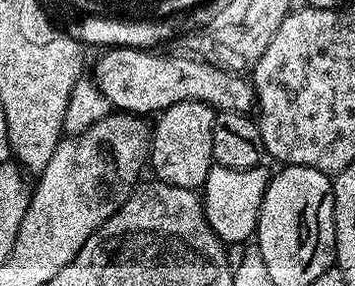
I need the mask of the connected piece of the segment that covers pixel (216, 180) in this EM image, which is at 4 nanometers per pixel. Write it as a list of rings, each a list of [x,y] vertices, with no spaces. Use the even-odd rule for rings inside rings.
[[[213,165],[209,169],[202,188],[204,216],[221,243],[244,245],[255,236],[262,197],[266,193],[270,178],[270,171],[266,167],[261,165],[250,169],[230,169]]]

